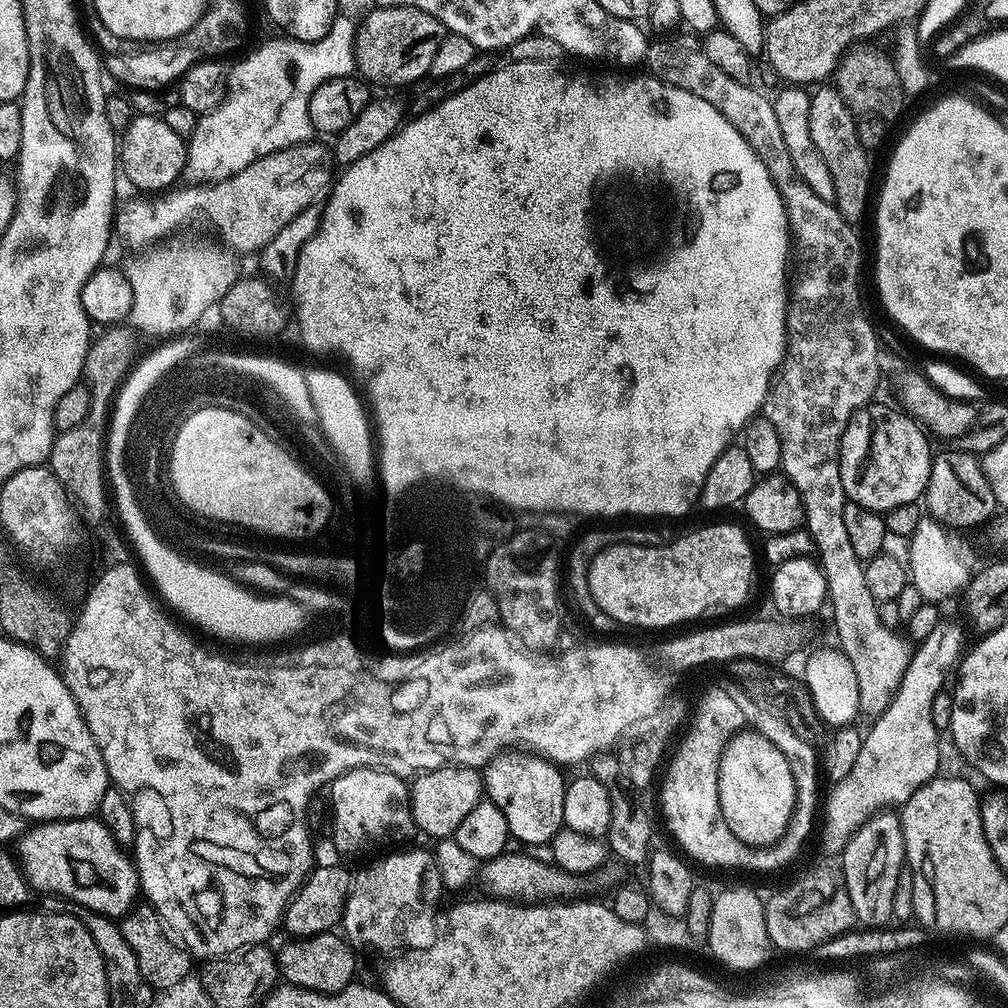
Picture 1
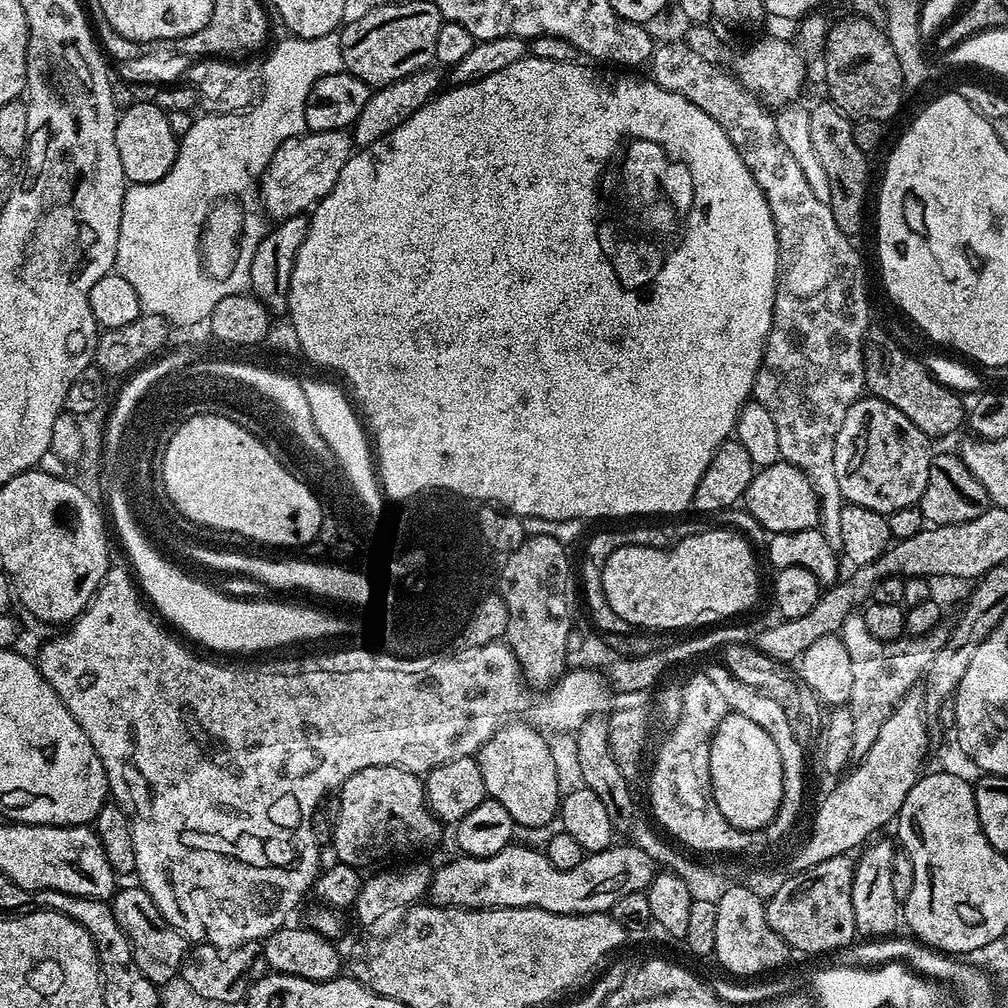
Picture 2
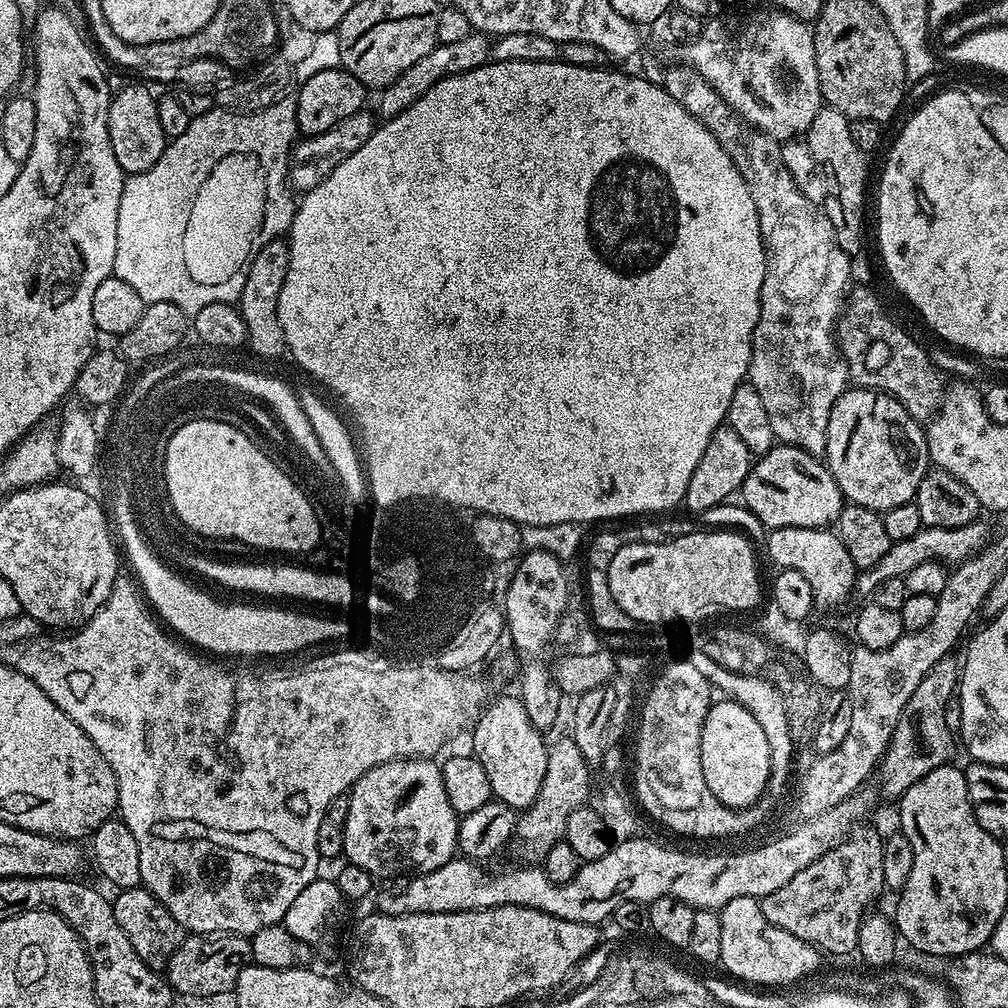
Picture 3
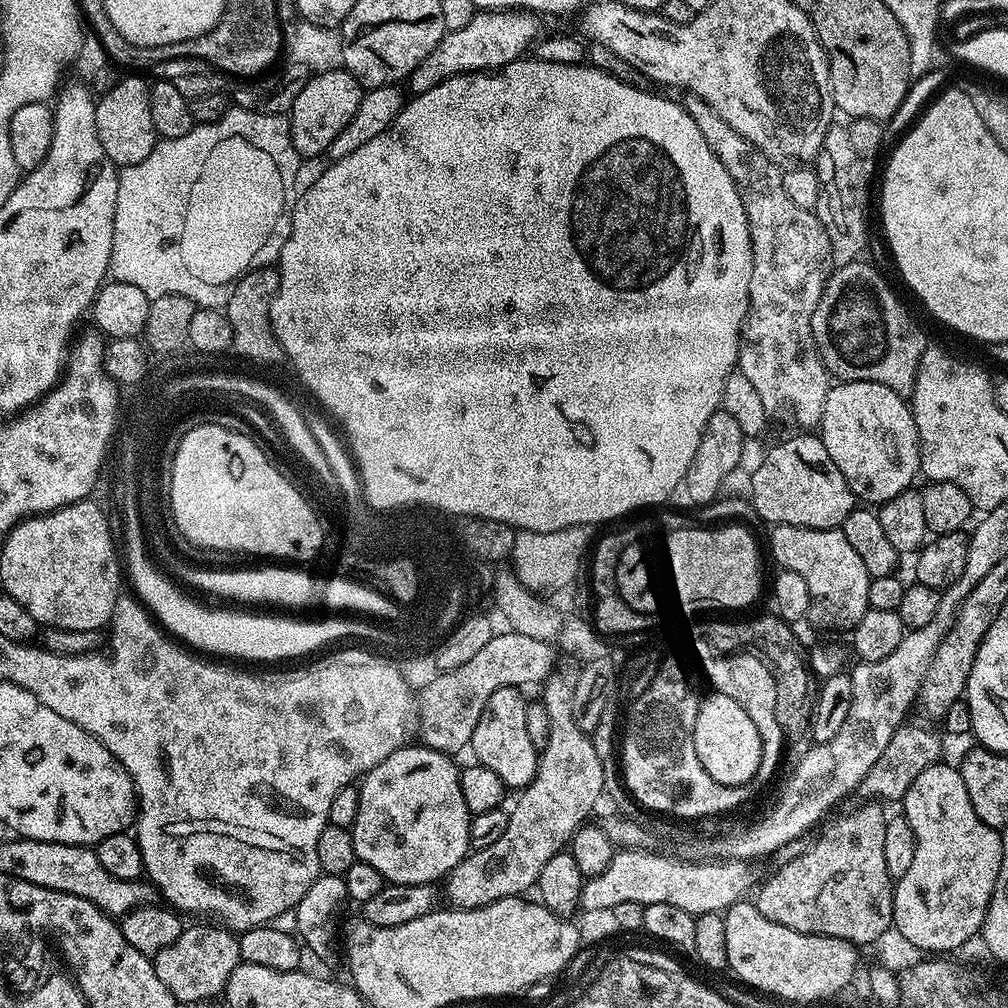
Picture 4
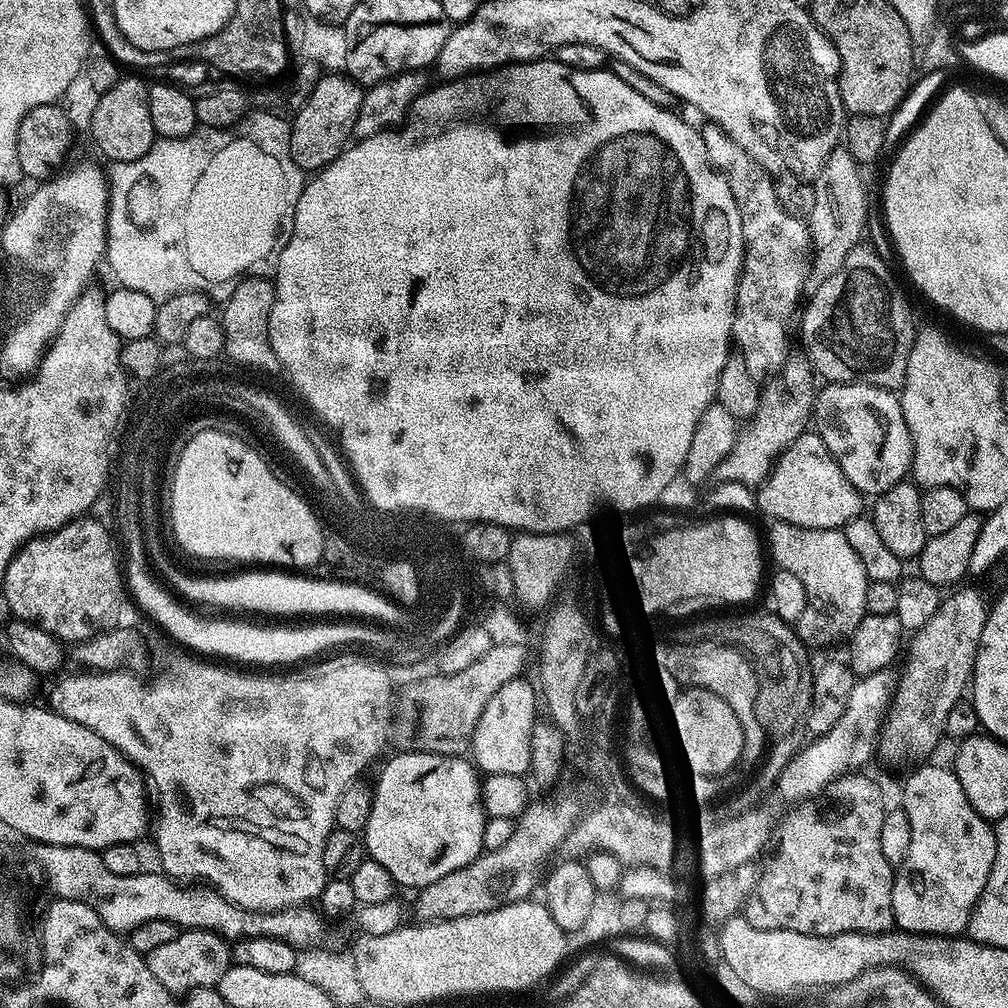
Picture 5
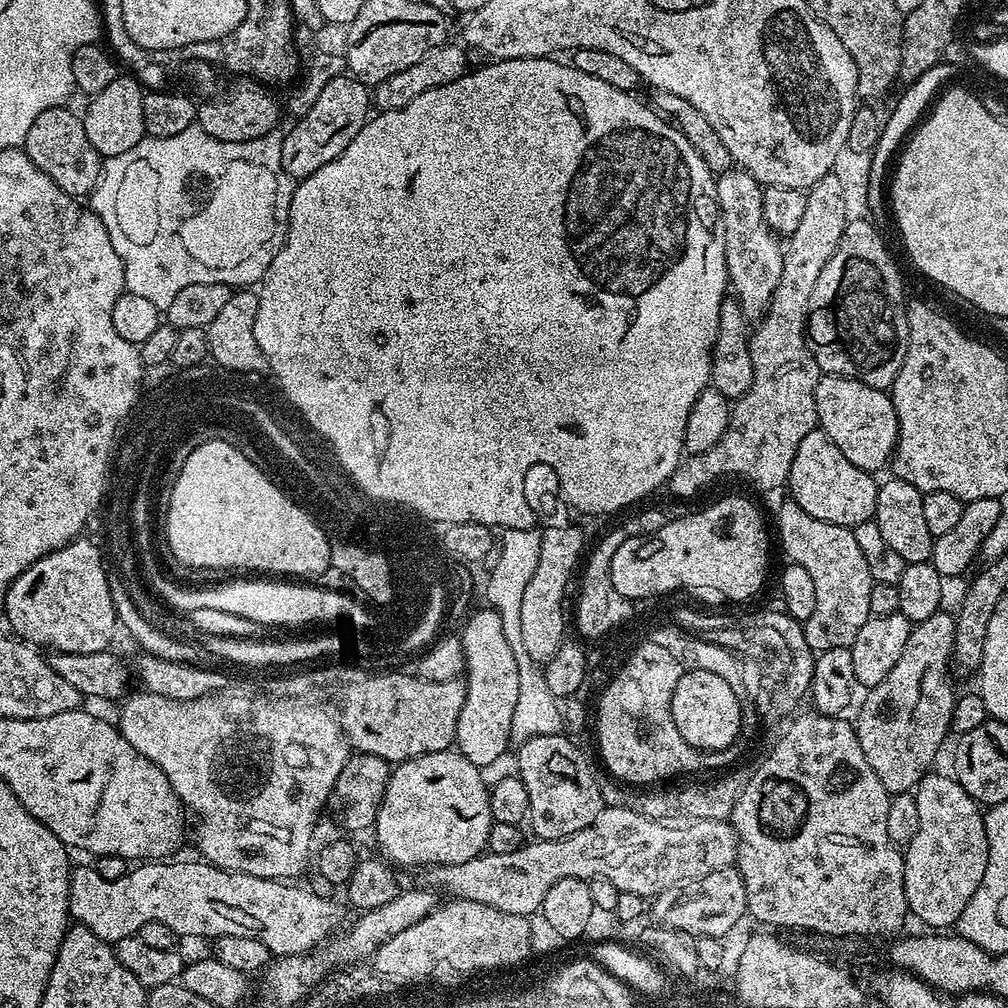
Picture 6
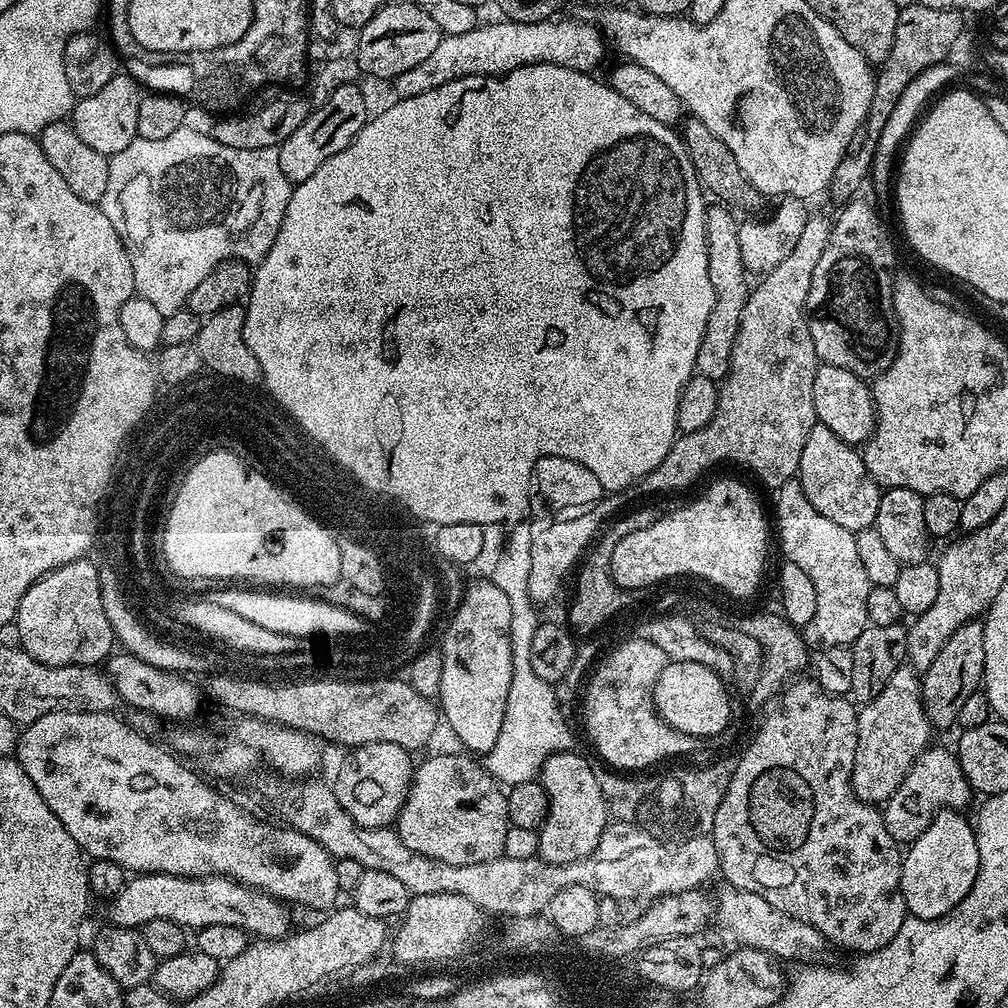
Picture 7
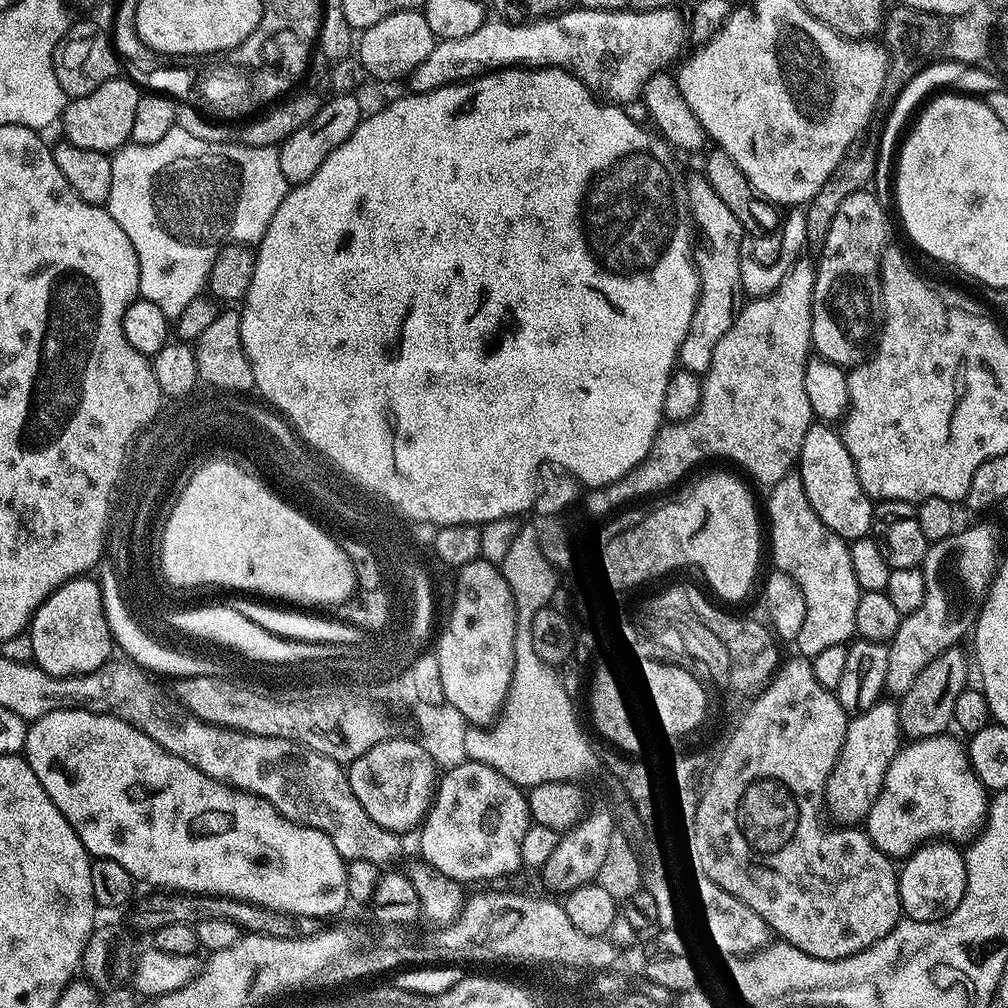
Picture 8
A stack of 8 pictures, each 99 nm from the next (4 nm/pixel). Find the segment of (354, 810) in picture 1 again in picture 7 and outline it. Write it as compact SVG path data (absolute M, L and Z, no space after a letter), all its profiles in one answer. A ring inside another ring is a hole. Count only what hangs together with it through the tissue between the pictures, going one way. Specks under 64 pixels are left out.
M471 755L432 756L419 761L412 789L400 815L394 821L396 833L418 854L450 862L454 866L474 866L501 855L510 827L508 797L496 777Z

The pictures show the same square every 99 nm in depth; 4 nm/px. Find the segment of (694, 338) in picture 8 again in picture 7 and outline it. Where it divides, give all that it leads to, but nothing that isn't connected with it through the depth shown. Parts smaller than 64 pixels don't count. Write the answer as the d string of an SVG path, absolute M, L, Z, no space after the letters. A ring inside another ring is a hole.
M715 206L707 209L706 238L708 239L708 269L710 286L714 286L714 306L702 334L702 344L698 346L696 372L699 375L720 382L728 374L742 310L748 301L750 291L749 273L742 262L742 246L738 246L738 220L727 207Z

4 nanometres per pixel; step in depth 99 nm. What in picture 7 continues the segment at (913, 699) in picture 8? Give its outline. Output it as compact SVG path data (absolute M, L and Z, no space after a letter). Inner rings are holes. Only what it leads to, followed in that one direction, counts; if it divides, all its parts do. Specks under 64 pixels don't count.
M977 618L958 626L950 638L946 638L946 646L938 650L938 658L930 662L930 666L922 673L920 693L924 703L924 713L933 729L953 727L958 718L958 709L970 694L974 694L984 678L986 662L986 634L983 619Z

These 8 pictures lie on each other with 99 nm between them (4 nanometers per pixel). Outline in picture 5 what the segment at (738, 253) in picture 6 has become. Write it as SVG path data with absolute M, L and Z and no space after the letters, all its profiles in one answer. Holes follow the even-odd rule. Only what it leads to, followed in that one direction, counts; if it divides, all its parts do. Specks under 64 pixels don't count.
M708 122L703 126L705 128L701 127L699 134L706 146L706 158L713 168L722 173L724 181L730 186L730 194L734 194L734 202L738 206L738 218L742 220L744 262L740 265L740 280L736 283L736 313L732 323L731 343L746 362L746 370L750 370L750 374L758 378L764 378L779 369L789 351L788 323L791 322L792 315L793 320L797 315L798 305L801 303L800 291L805 291L806 277L810 271L808 225L801 217L790 215L780 205L774 194L776 180L772 173L767 172L758 162L754 162L754 158L750 158L750 154L746 154L746 150L742 150L742 146L738 146L738 142L734 142L734 138L727 136L718 125Z

